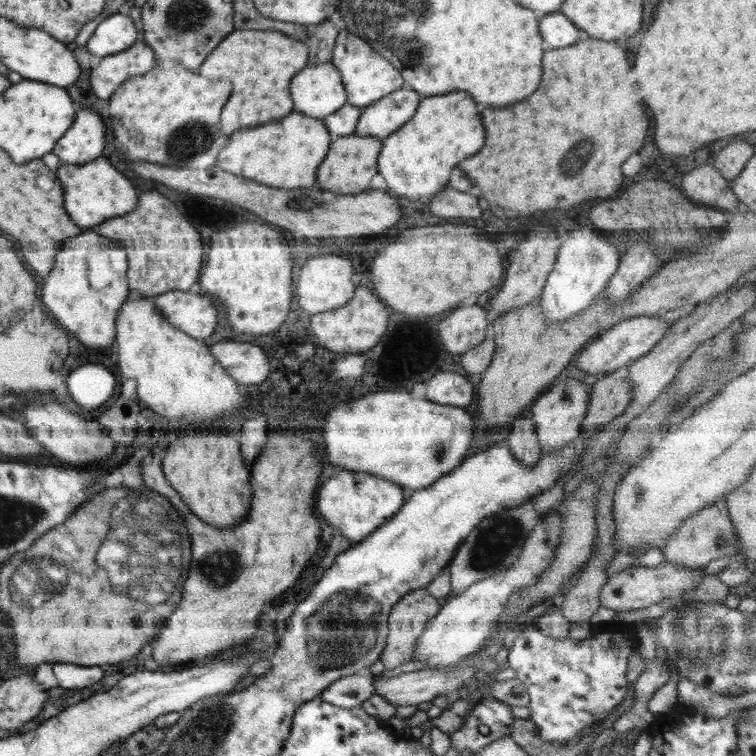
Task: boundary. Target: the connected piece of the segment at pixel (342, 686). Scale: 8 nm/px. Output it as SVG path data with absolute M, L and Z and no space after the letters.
M353 674L339 678L336 682L330 683L326 690L322 690L318 694L318 698L330 702L330 704L350 709L361 705L374 694L375 678L376 676L372 674L368 674L368 676Z

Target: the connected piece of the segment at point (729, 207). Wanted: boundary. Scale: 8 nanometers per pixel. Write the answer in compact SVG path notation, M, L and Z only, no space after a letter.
M713 164L698 166L681 182L686 195L692 202L723 209L733 214L738 211L736 194L729 182L714 168Z

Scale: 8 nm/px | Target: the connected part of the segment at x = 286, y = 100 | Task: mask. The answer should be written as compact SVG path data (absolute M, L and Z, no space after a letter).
M234 30L214 48L214 52L210 52L206 60L199 66L200 76L206 76L210 80L228 80L234 86L230 102L226 102L226 106L224 106L224 116L220 118L222 136L230 136L242 128L252 128L252 126L280 120L293 111L293 100L290 98L288 86L290 86L294 74L298 74L306 64L309 64L309 52L306 48L308 46L302 44L302 40L286 38L283 33L276 34L274 31L262 30Z

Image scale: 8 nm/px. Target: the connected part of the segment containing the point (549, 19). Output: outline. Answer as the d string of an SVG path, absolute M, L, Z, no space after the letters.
M560 11L542 16L538 28L545 50L572 46L584 37L579 28Z

